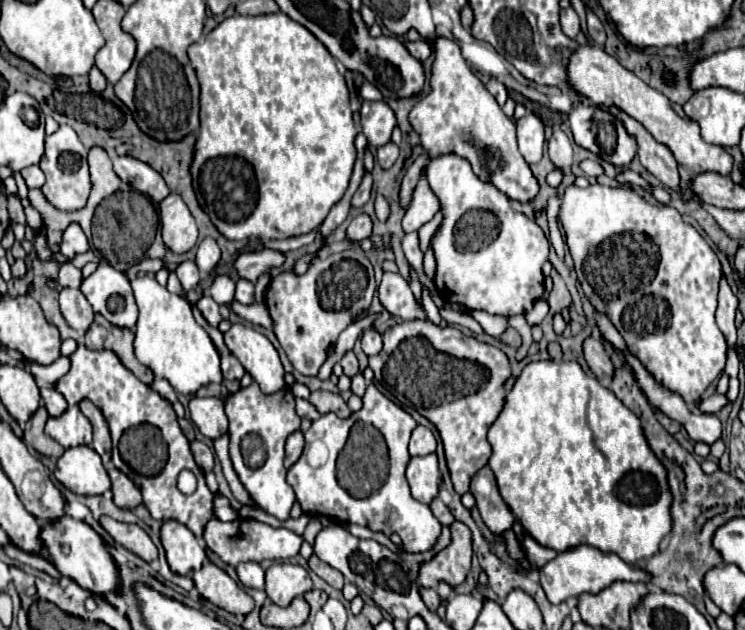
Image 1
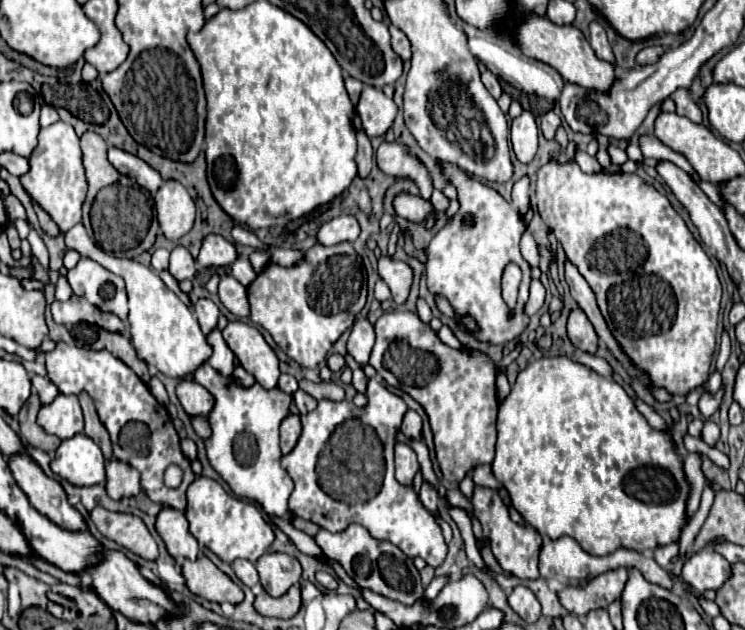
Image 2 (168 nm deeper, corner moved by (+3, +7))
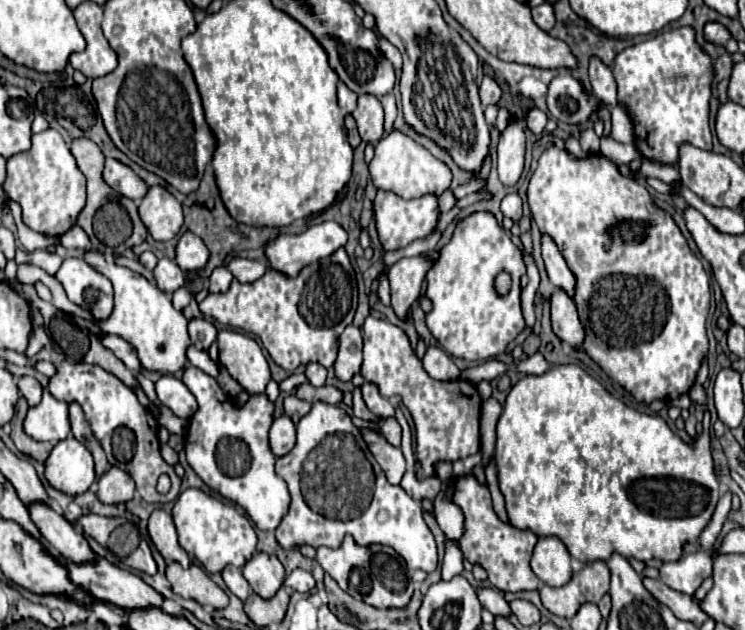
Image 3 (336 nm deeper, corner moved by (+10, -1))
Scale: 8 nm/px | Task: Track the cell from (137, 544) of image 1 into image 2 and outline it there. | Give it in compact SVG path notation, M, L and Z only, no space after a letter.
M95 507L91 511L91 519L97 525L97 529L107 539L115 541L119 547L149 561L157 559L159 555L157 543L139 517L129 515L129 513L113 513L103 507Z

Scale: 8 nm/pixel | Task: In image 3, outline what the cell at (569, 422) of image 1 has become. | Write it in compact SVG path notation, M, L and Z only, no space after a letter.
M556 365L544 375L526 375L510 389L504 409L502 409L502 417L496 427L494 463L498 471L500 491L506 499L506 511L508 511L510 523L518 529L530 529L538 537L548 537L548 535L558 537L566 545L570 555L582 563L606 561L610 559L612 553L620 553L626 559L634 557L640 561L650 561L650 559L676 561L682 555L682 545L686 541L696 541L700 537L700 531L710 521L716 509L716 503L720 499L718 479L714 473L714 461L710 455L710 431L708 429L704 429L702 435L698 435L694 445L686 445L682 443L678 435L672 433L668 423L660 415L646 415L646 413L638 413L636 409L630 409L628 405L612 397L596 379L592 379L578 365Z

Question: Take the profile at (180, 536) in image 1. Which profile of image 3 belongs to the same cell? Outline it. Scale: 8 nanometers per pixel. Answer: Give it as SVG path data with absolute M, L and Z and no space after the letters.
M156 509L150 515L150 521L148 521L148 533L150 533L150 539L152 539L154 547L160 551L160 555L164 559L176 561L182 567L190 565L188 553L178 543L176 527L174 527L174 521L172 521L170 513L166 513L162 509Z

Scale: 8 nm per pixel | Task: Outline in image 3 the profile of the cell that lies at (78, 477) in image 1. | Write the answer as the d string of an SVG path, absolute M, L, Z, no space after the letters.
M68 435L64 441L56 443L46 459L46 479L54 489L66 495L86 493L96 479L92 453Z

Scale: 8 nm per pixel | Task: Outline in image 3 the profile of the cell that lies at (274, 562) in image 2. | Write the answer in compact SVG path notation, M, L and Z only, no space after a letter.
M256 553L242 569L246 581L262 599L272 599L284 583L284 567L276 555Z

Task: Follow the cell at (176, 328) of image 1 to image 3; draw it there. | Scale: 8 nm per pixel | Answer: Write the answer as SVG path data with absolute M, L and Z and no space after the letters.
M88 251L84 261L92 265L98 273L108 277L114 285L114 313L100 323L100 329L106 333L120 335L132 343L138 351L138 359L146 371L176 373L186 365L186 349L192 345L188 335L188 321L182 311L172 307L172 301L158 287L148 283L142 275L120 267L110 259L106 261L98 251Z

